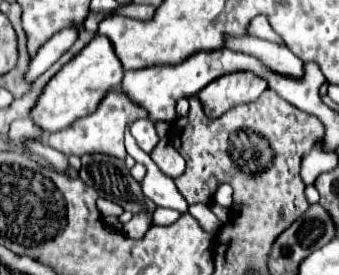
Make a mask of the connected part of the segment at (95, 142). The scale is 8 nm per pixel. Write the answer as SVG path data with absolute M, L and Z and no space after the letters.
M108 92L98 108L84 118L78 118L70 128L64 128L54 134L44 134L40 138L22 138L22 142L40 142L46 144L66 156L84 156L84 154L108 154L116 158L126 158L126 148L124 148L124 130L128 122L134 122L136 116L146 116L146 112L136 106L126 94L122 92Z

